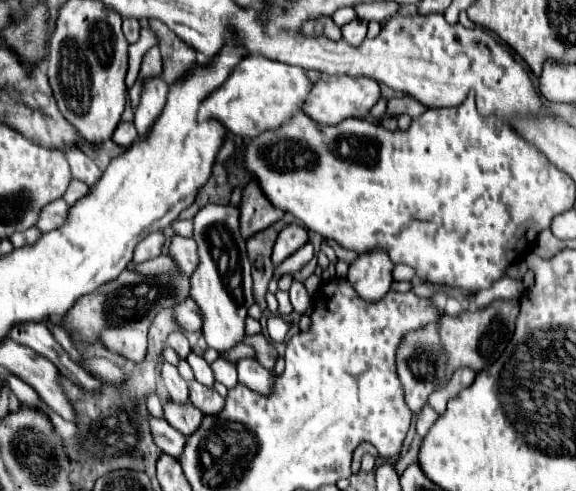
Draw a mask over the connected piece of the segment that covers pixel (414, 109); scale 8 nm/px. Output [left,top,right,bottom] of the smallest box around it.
[382,97,426,117]

